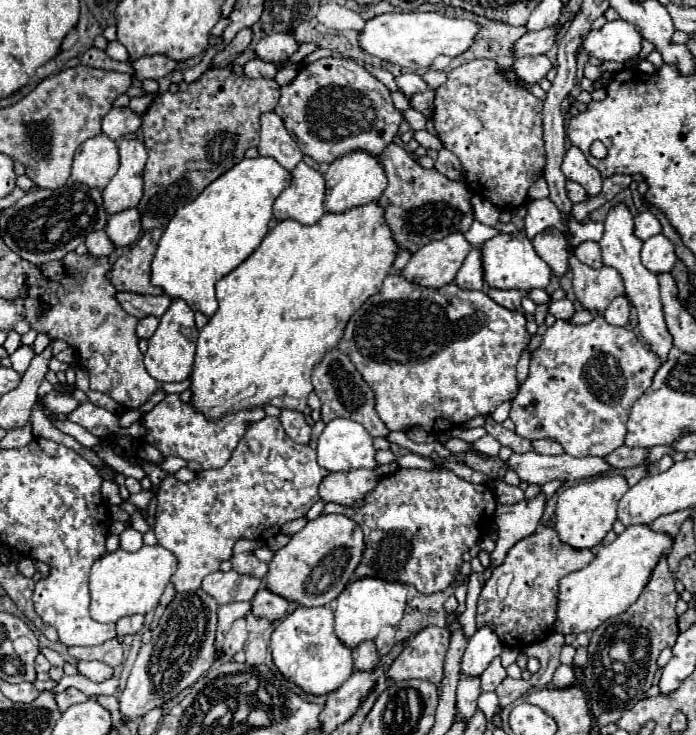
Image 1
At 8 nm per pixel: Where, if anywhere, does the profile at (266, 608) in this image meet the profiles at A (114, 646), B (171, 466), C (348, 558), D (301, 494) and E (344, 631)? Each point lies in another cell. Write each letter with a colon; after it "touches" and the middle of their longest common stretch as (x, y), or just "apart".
A: apart
B: apart
C: touches (275, 592)
D: apart
E: apart

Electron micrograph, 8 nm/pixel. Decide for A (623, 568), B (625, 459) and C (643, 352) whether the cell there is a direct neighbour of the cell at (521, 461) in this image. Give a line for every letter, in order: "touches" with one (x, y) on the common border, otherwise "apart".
A: apart
B: touches (608, 462)
C: touches (581, 456)

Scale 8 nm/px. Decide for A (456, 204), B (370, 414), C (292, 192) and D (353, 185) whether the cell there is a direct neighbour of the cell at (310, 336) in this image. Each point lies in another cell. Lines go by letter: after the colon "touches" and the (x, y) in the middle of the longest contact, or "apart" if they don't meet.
A: touches (388, 224)
B: touches (315, 365)
C: touches (300, 222)
D: touches (351, 207)

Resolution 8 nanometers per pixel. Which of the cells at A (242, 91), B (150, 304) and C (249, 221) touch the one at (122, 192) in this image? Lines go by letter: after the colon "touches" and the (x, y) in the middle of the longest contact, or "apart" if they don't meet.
A: touches (143, 169)
B: apart
C: apart

